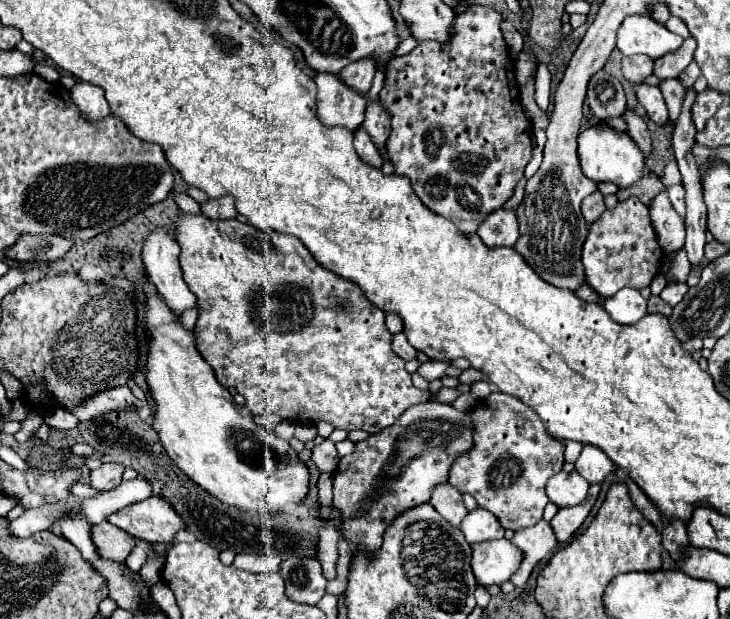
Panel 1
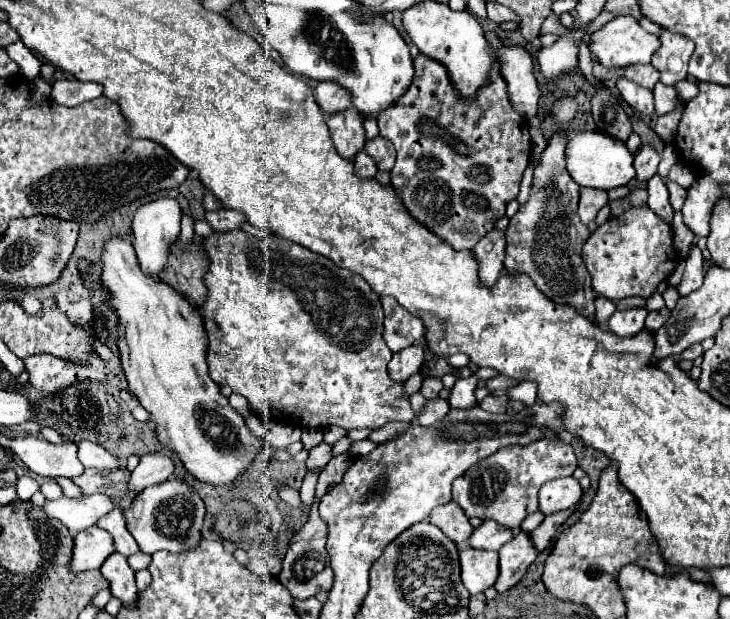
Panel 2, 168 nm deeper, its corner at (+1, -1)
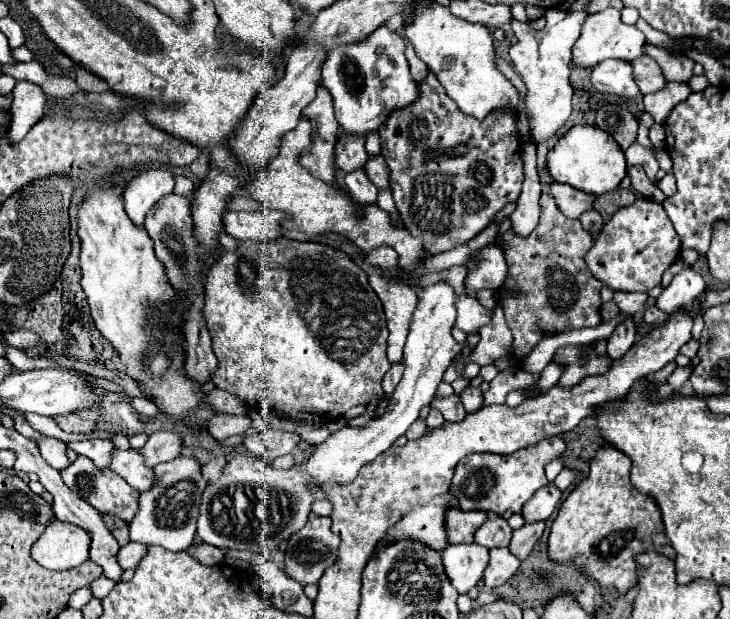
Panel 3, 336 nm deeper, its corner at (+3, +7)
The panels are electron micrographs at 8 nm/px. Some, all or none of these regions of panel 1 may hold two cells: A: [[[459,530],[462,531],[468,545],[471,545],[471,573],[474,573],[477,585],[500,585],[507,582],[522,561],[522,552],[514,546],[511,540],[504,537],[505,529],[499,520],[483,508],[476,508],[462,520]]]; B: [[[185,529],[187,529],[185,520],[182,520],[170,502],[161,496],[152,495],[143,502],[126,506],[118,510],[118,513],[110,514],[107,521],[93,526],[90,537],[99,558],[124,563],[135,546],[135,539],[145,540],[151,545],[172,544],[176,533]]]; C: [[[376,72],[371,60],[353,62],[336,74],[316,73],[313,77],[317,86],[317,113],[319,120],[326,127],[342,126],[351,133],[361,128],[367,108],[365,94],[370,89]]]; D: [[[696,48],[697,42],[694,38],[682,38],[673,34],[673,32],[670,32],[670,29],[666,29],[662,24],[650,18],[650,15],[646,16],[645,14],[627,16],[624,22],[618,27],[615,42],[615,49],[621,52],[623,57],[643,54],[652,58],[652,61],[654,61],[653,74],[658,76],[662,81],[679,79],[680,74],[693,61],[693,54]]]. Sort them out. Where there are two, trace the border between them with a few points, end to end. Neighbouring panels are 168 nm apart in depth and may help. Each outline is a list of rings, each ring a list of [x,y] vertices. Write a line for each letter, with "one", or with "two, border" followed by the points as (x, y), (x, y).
A: two, border (504, 538), (490, 539), (471, 545)
B: two, border (107, 521), (121, 529), (135, 538)
C: two, border (338, 75), (338, 79), (348, 88), (364, 95)
D: two, border (683, 38), (676, 49), (653, 60)

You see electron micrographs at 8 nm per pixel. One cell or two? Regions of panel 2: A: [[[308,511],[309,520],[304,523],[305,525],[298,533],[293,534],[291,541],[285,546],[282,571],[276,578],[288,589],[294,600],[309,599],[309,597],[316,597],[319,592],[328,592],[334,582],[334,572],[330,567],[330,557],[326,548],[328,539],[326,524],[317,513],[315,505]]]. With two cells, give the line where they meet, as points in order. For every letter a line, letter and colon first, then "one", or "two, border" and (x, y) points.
A: one

